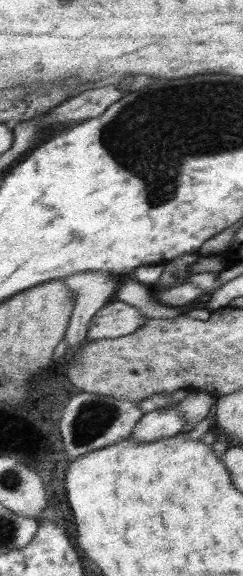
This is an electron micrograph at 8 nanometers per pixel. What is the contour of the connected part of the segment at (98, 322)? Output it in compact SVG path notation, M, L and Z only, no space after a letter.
M123 301L107 303L100 308L89 323L88 340L127 336L137 330L147 320L147 316Z

